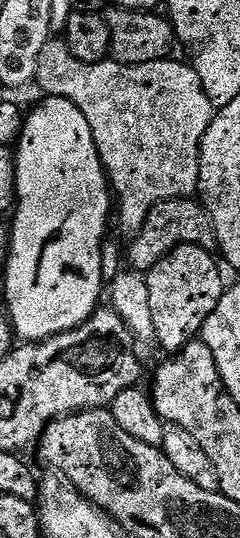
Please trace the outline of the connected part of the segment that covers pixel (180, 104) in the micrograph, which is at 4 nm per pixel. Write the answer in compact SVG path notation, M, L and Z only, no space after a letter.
M63 38L48 40L45 50L41 50L35 80L47 96L65 98L85 114L85 122L89 122L89 130L93 130L95 145L107 172L110 191L117 201L119 224L130 234L142 232L145 218L155 204L190 197L199 187L201 142L217 109L209 102L209 94L205 94L205 86L201 86L194 66L175 59L144 64L87 64L71 53Z

